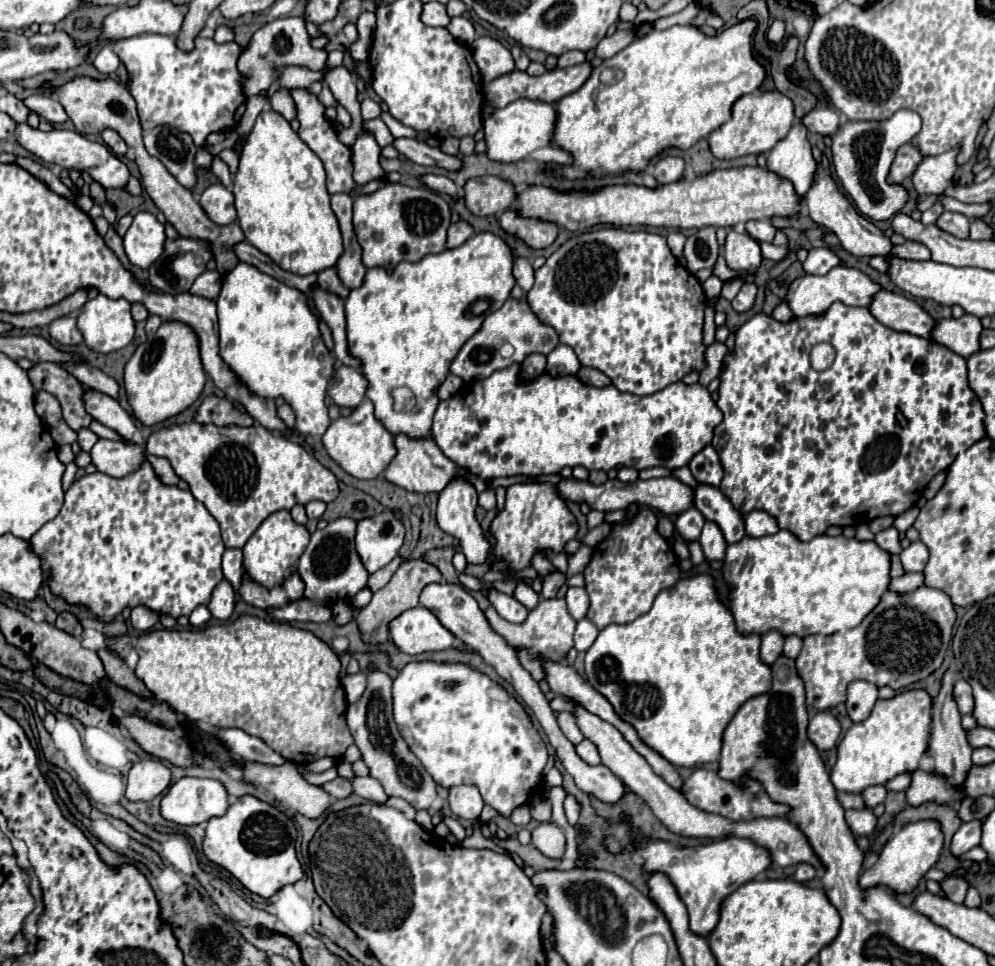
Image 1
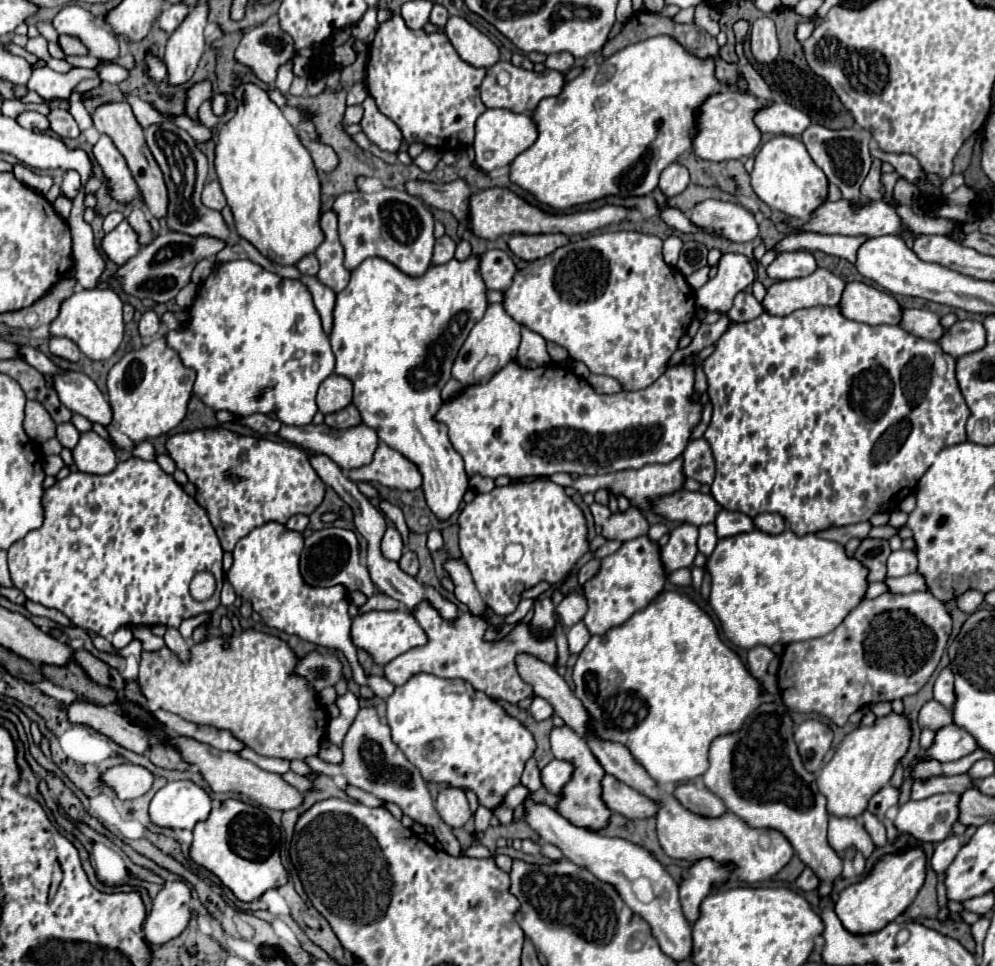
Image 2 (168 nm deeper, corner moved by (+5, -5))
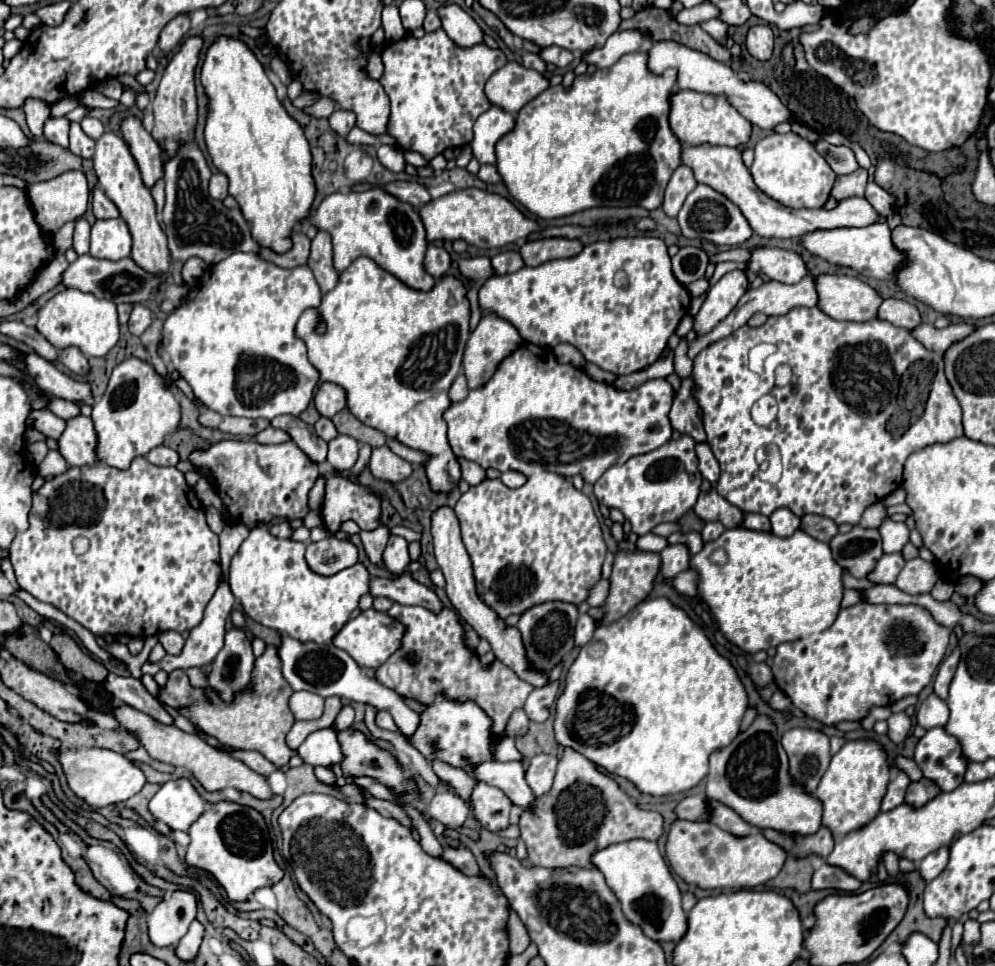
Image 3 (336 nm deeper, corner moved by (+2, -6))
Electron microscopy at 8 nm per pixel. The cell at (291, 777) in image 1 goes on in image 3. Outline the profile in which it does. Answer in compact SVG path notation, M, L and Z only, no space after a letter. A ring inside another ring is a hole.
M117 706L117 708L113 708L111 714L119 722L119 726L125 726L125 730L129 730L129 734L133 734L139 740L139 744L149 752L151 758L189 770L203 784L205 790L213 792L213 790L223 790L223 788L231 786L231 788L249 792L255 798L269 798L271 796L271 790L269 790L269 786L267 786L267 782L265 782L265 778L261 774L253 772L243 762L231 758L227 752L221 752L221 750L209 746L197 734L183 732L177 726L161 724L155 718L149 718L149 714L133 710L131 706Z

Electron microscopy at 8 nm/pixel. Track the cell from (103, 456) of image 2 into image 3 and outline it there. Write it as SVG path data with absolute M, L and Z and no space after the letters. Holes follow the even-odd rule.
M79 414L77 418L65 420L65 430L61 438L57 440L59 454L65 458L69 466L87 466L95 464L95 446L97 446L97 434L93 430L91 418Z

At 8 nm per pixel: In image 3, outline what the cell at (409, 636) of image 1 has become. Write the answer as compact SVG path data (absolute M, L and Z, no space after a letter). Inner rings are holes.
M373 608L361 612L357 618L349 620L335 636L333 636L333 646L345 650L359 666L363 668L379 668L399 646L403 638L403 624L389 618L385 612L377 612Z

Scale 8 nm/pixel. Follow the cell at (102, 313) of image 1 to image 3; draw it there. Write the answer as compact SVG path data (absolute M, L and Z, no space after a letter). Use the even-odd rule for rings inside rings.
M63 290L53 298L49 298L47 304L37 310L35 328L57 350L75 346L85 356L105 356L119 340L119 320L115 304L109 300L93 298L93 294L85 294L79 290Z

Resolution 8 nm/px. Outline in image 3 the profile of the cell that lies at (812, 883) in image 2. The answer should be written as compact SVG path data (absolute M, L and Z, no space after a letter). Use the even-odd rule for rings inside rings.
M823 864L813 874L813 888L815 890L833 888L833 890L843 890L843 892L855 892L861 888L861 882L837 866Z

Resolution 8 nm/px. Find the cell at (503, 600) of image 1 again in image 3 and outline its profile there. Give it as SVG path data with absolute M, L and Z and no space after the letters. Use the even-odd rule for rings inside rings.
M535 474L527 478L521 488L507 488L499 478L485 478L481 484L471 486L465 494L461 494L455 504L455 514L461 522L463 544L473 564L477 596L503 620L511 614L523 614L531 606L551 600L579 606L587 600L589 590L601 580L607 546L599 520L593 512L591 500L573 486L571 478L563 474Z

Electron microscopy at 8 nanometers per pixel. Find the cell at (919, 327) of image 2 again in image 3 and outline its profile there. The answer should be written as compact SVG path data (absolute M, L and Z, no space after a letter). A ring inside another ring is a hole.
M885 298L877 310L877 318L891 322L893 326L901 326L907 330L913 330L917 324L921 324L921 316L917 308L905 300L897 298Z

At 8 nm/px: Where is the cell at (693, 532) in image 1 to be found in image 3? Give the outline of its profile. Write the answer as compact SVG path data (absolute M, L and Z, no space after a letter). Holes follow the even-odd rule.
M675 544L675 546L667 546L661 552L661 574L665 578L673 578L679 572L689 568L689 550L683 544Z

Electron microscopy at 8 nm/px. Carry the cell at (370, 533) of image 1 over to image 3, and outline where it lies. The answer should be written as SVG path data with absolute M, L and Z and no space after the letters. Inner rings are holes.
M391 536L385 550L383 550L383 564L393 574L403 574L409 566L409 552L407 552L407 540L401 536Z

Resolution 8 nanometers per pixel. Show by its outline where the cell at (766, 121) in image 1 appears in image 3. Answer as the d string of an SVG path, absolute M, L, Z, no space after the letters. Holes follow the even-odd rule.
M675 90L669 98L669 126L673 134L683 144L703 144L709 142L713 146L733 146L745 144L751 136L751 122L745 120L729 102L725 96L711 96L711 94L699 94L691 90Z

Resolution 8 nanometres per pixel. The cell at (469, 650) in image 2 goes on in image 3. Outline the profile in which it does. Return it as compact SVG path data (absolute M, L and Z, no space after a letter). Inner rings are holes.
M393 604L387 614L405 626L401 646L375 670L375 680L395 690L397 694L417 700L421 704L433 704L437 694L445 694L449 700L475 702L491 718L493 734L501 734L513 710L521 708L533 690L529 682L521 682L517 676L509 676L509 668L503 662L493 662L491 668L483 668L477 654L465 646L463 628L453 610L443 608L441 614L433 614L421 606Z

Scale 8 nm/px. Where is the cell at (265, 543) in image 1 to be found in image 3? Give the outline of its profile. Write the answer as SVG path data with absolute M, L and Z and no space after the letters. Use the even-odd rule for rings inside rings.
M267 526L253 528L239 552L231 558L229 586L245 614L267 628L289 634L301 642L329 644L345 626L349 614L357 608L359 598L369 594L369 572L357 562L333 576L321 576L309 570L305 562L305 544L281 540L269 534Z

